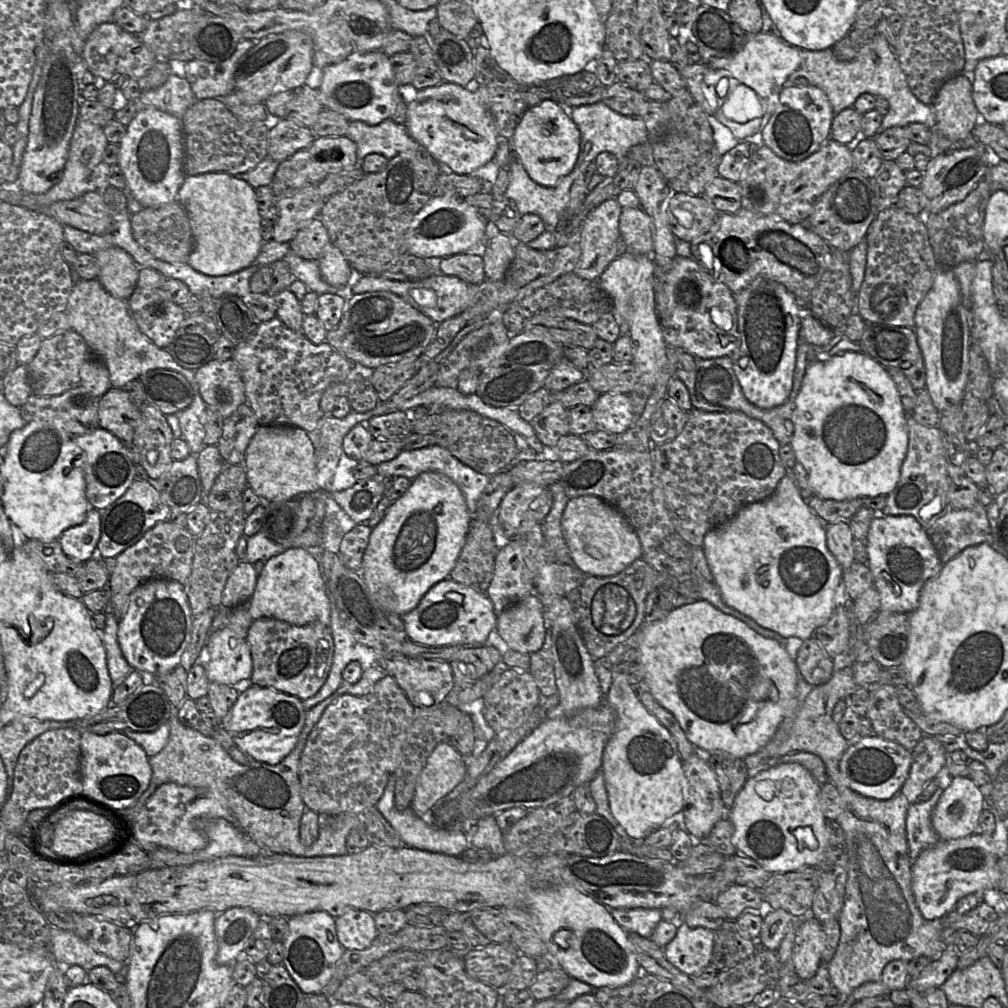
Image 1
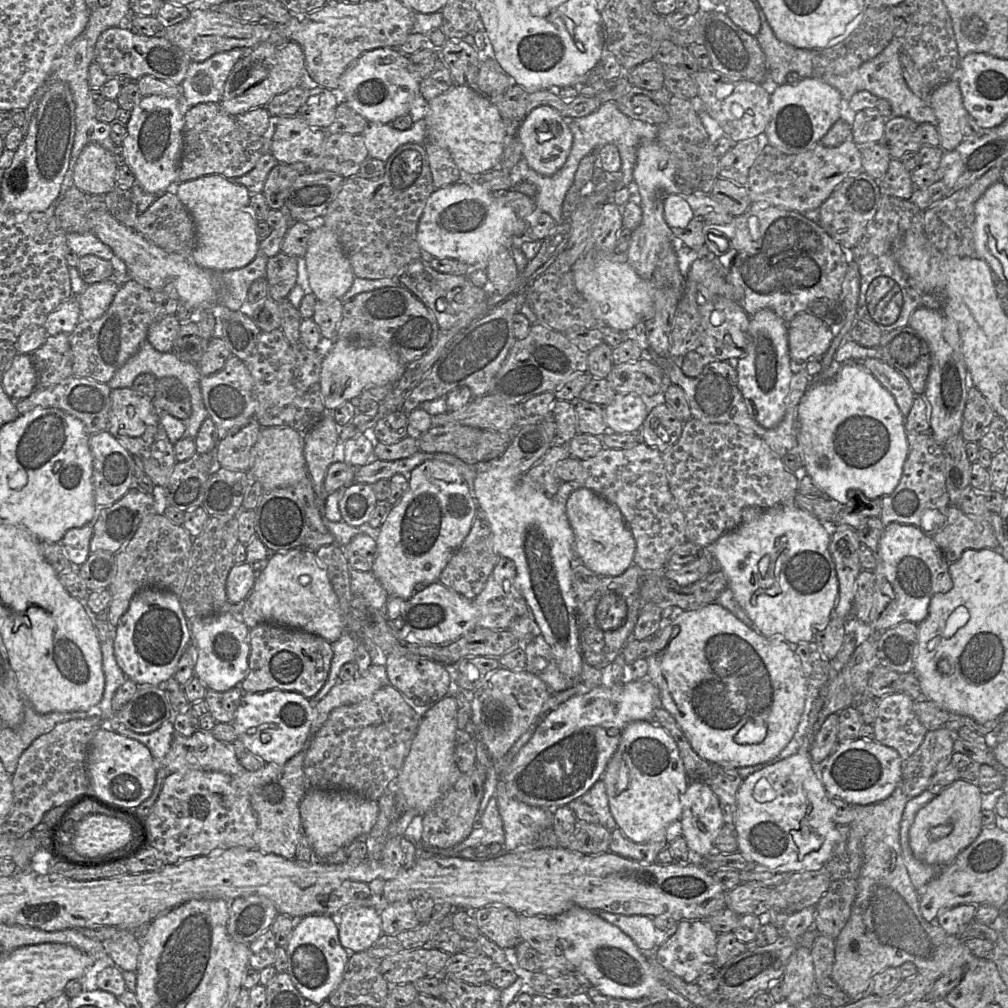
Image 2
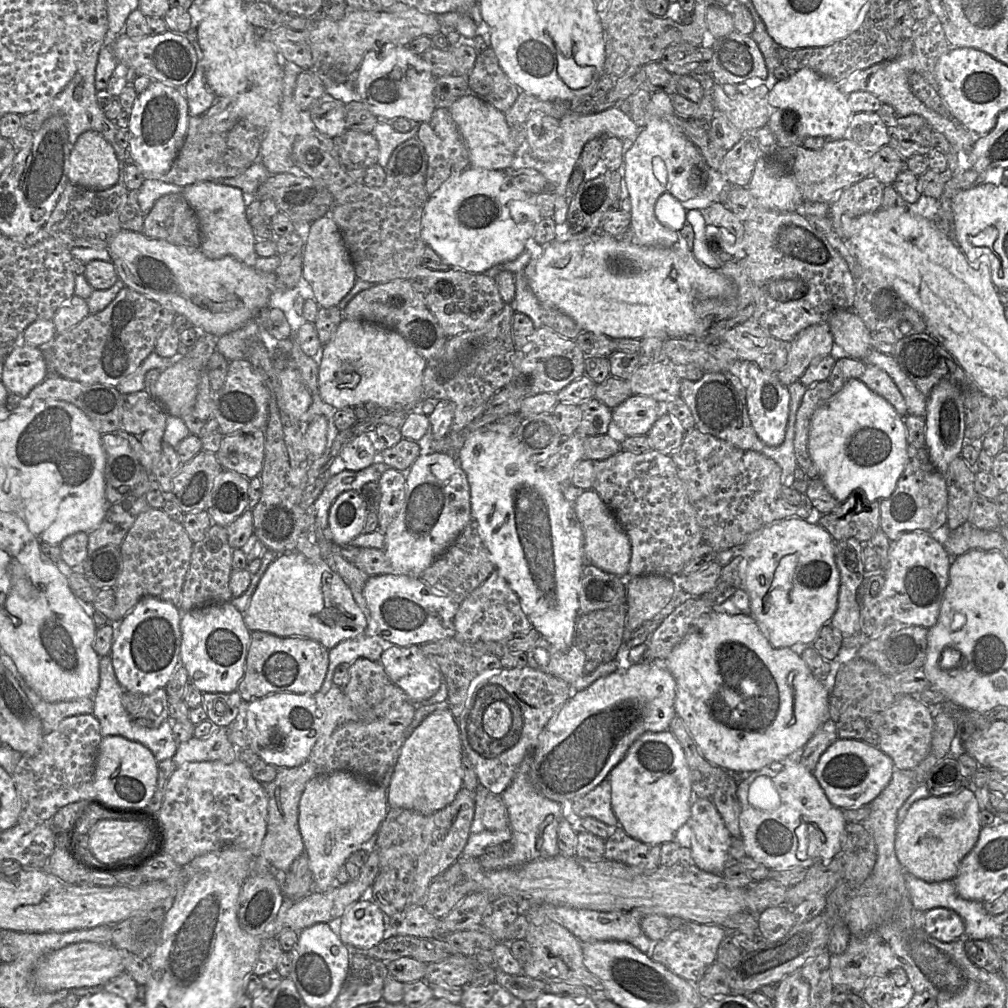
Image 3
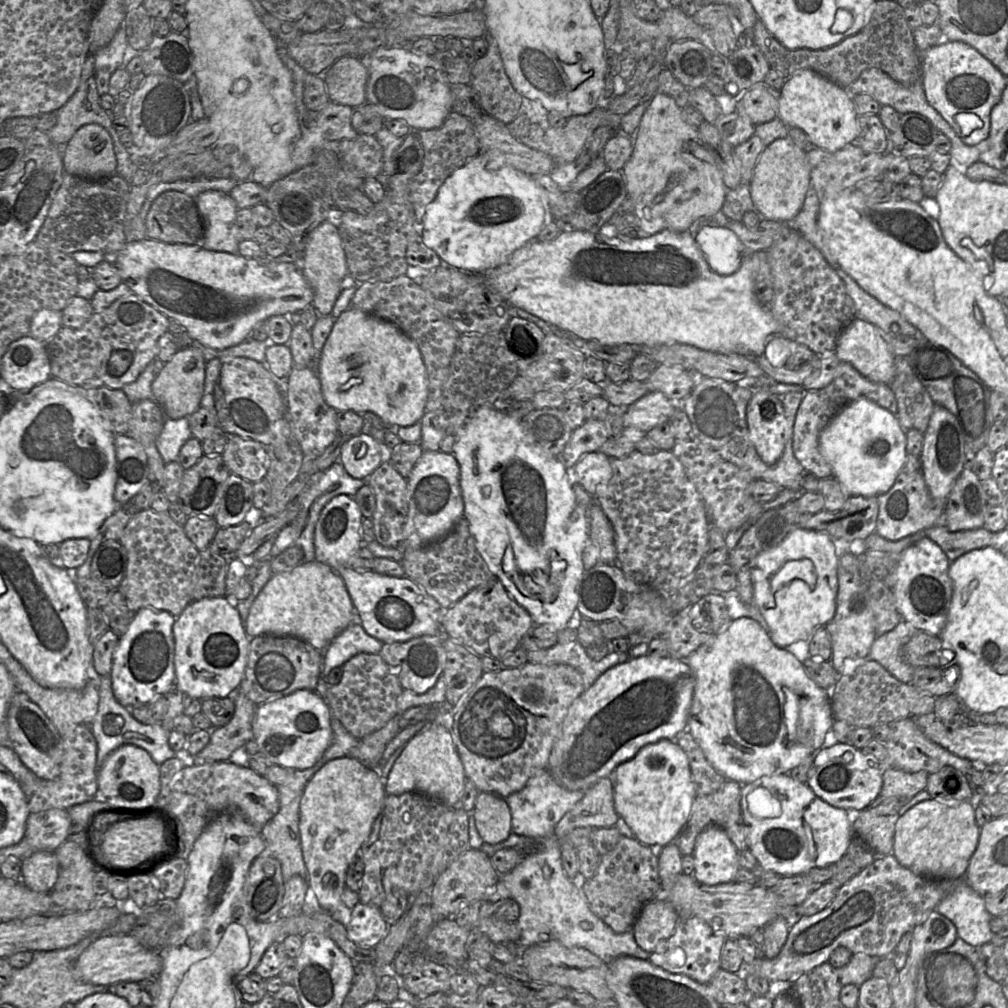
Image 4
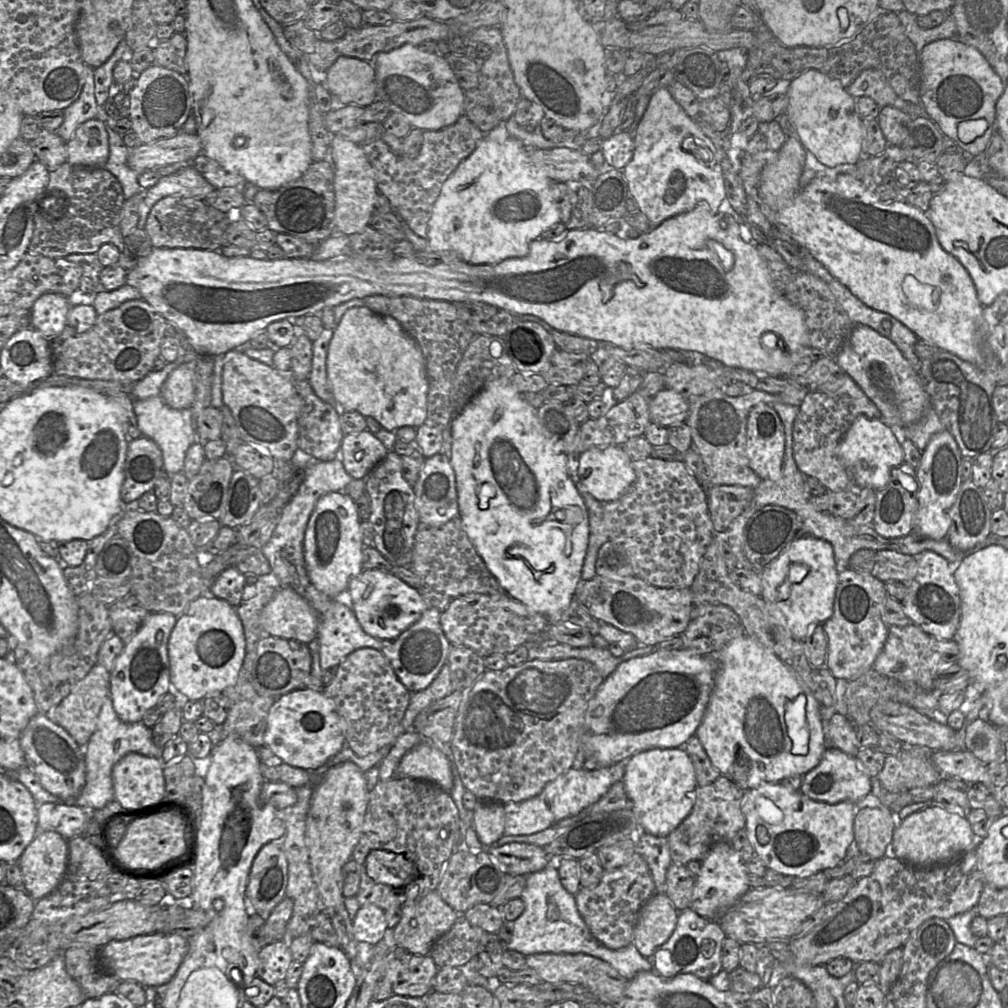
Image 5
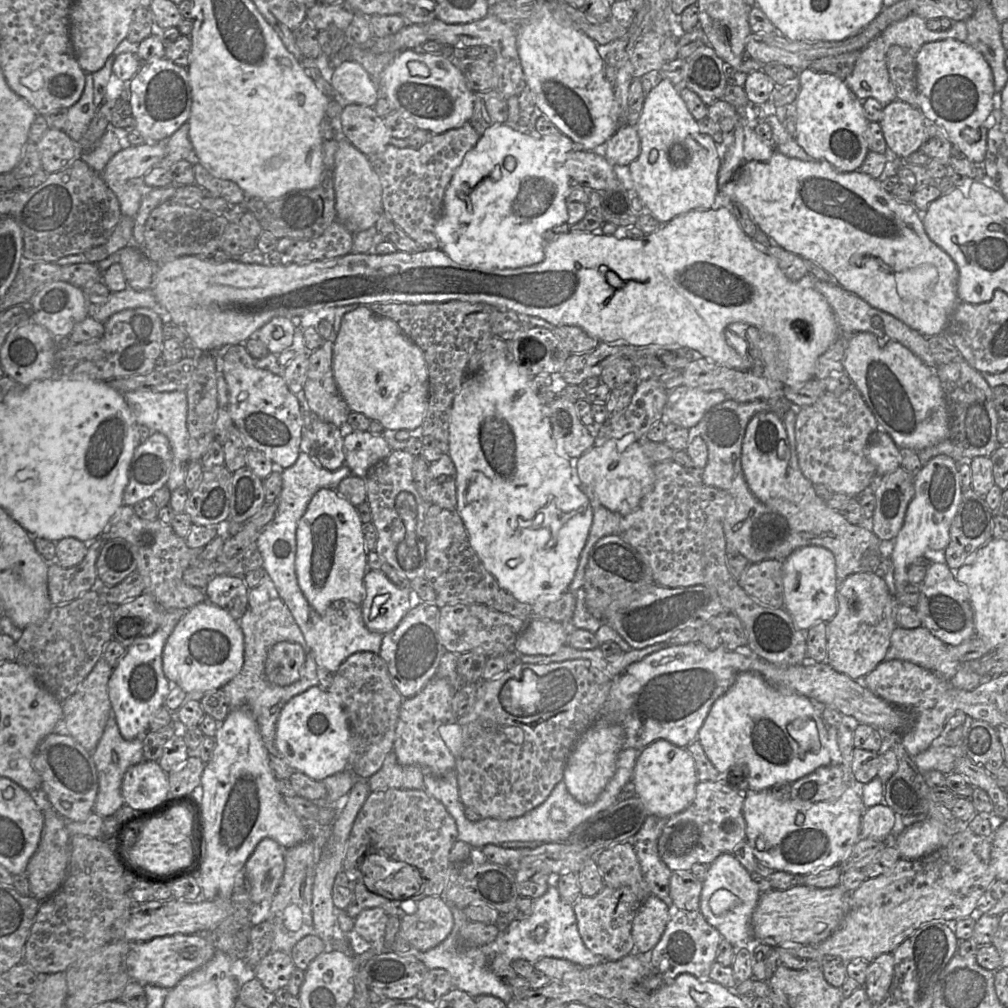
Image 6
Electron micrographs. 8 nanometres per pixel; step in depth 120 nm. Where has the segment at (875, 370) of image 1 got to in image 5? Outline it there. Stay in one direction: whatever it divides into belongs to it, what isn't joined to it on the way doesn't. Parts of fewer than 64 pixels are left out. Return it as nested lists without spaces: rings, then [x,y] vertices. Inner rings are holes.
[[[859,415],[850,425],[839,445],[839,457],[848,469],[857,488],[882,489],[891,470],[904,462],[900,436],[881,419]]]

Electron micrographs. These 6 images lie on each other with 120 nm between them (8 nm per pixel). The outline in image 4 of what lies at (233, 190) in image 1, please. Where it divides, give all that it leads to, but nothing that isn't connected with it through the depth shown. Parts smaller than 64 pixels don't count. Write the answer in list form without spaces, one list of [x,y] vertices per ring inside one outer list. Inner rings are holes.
[[[209,190],[194,199],[205,225],[203,248],[237,254],[242,240],[238,238],[236,226],[239,209],[233,198],[227,193]]]

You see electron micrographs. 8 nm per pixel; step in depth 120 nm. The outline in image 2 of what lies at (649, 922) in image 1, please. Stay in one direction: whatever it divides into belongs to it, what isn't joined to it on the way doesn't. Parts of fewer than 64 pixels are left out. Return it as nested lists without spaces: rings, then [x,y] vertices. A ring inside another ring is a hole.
[[[598,911],[597,914],[628,935],[642,952],[651,952],[656,949],[657,935],[652,917],[614,914],[607,911]]]

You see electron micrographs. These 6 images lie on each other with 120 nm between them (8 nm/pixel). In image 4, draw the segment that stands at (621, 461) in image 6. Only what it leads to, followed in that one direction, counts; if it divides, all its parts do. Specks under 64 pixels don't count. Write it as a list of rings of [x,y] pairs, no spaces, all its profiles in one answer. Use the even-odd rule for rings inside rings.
[[[599,451],[584,454],[574,468],[577,482],[594,497],[597,488],[606,485],[612,477],[610,458]]]

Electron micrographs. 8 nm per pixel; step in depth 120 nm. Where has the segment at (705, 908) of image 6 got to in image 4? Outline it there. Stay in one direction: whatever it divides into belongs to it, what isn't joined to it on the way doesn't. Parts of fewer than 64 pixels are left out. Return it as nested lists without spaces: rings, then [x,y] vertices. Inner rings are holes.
[[[711,825],[697,837],[694,848],[694,878],[701,884],[714,886],[735,882],[740,868],[739,851],[725,829]]]

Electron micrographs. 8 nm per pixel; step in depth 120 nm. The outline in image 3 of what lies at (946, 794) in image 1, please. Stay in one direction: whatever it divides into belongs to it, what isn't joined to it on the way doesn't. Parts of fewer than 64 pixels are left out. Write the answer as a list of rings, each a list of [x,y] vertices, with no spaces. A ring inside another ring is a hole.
[[[970,787],[961,789],[954,794],[930,795],[915,801],[896,830],[895,852],[905,872],[930,883],[954,880],[961,861],[973,849],[979,839],[982,829],[979,814],[980,808],[976,796]]]

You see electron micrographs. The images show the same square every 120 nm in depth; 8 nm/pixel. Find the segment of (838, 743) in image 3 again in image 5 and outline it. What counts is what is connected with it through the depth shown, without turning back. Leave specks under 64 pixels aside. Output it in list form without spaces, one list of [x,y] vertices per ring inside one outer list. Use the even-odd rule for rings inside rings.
[[[832,747],[826,749],[820,763],[803,776],[799,791],[812,800],[828,804],[845,800],[858,803],[871,794],[871,778],[862,770],[855,757]]]

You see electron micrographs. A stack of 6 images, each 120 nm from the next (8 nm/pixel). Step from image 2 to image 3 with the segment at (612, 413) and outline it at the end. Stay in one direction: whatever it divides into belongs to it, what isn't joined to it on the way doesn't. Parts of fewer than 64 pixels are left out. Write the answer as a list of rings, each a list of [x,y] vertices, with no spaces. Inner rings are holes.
[[[632,395],[612,409],[612,421],[627,436],[647,435],[663,413],[666,403],[659,403],[645,395]]]

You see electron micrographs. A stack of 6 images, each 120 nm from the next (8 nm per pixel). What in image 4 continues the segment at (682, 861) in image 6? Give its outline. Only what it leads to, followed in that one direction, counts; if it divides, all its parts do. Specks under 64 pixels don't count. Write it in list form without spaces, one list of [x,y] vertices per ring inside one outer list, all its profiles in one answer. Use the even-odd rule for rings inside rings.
[[[726,780],[716,792],[696,795],[689,820],[673,841],[682,856],[693,854],[696,839],[705,828],[715,825],[724,829],[731,814],[741,814],[741,792],[742,784]]]

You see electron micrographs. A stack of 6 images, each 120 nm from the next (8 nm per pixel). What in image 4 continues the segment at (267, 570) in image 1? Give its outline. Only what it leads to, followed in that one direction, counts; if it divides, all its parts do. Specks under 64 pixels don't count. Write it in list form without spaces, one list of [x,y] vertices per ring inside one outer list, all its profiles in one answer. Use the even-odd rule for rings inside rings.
[[[313,560],[302,562],[290,571],[272,574],[250,608],[245,631],[250,638],[260,635],[293,636],[320,650],[326,649],[340,632],[355,622],[359,623],[359,616],[340,574],[327,564]]]

